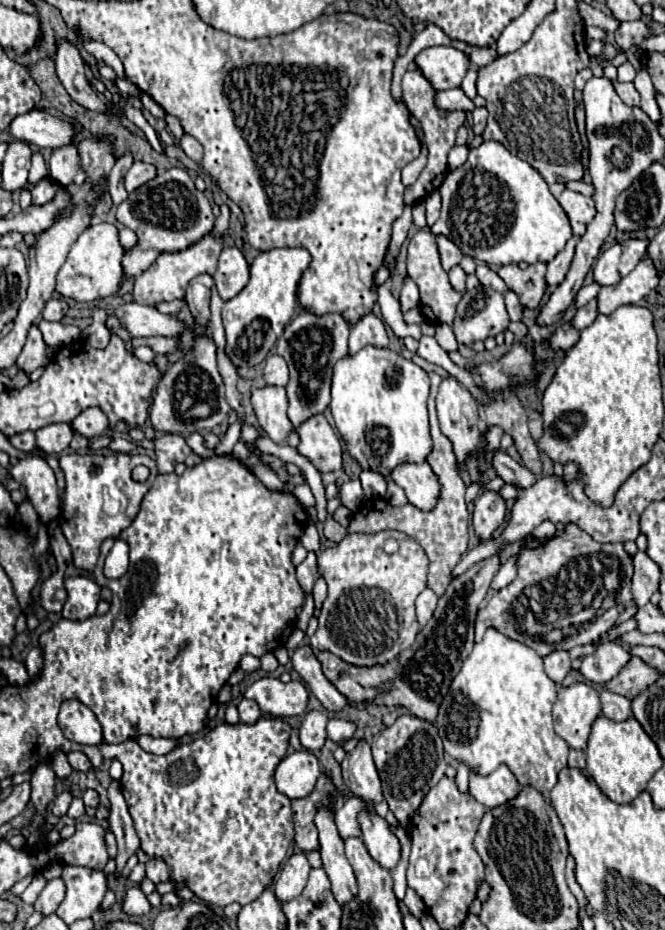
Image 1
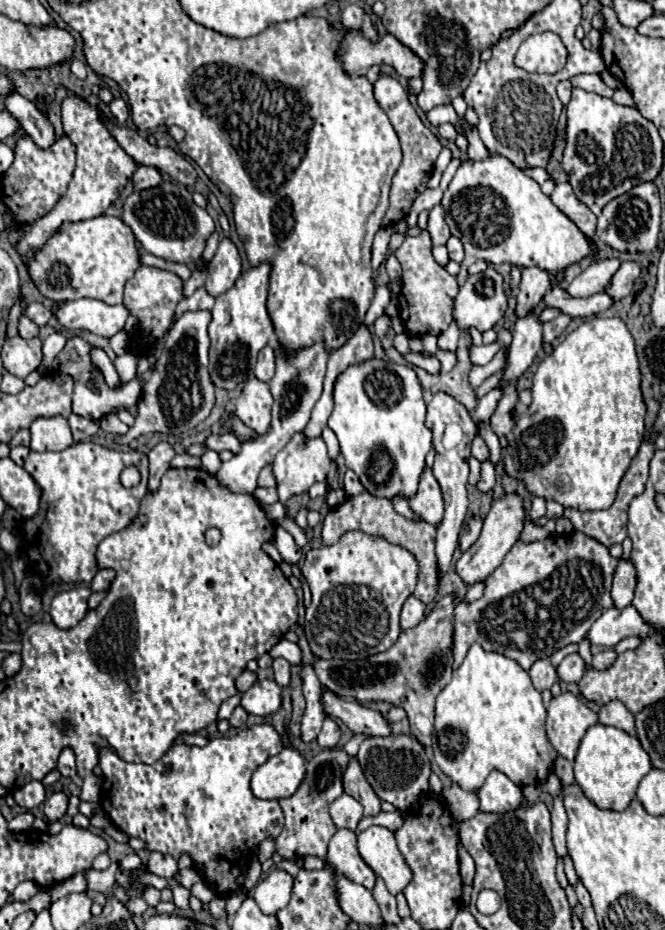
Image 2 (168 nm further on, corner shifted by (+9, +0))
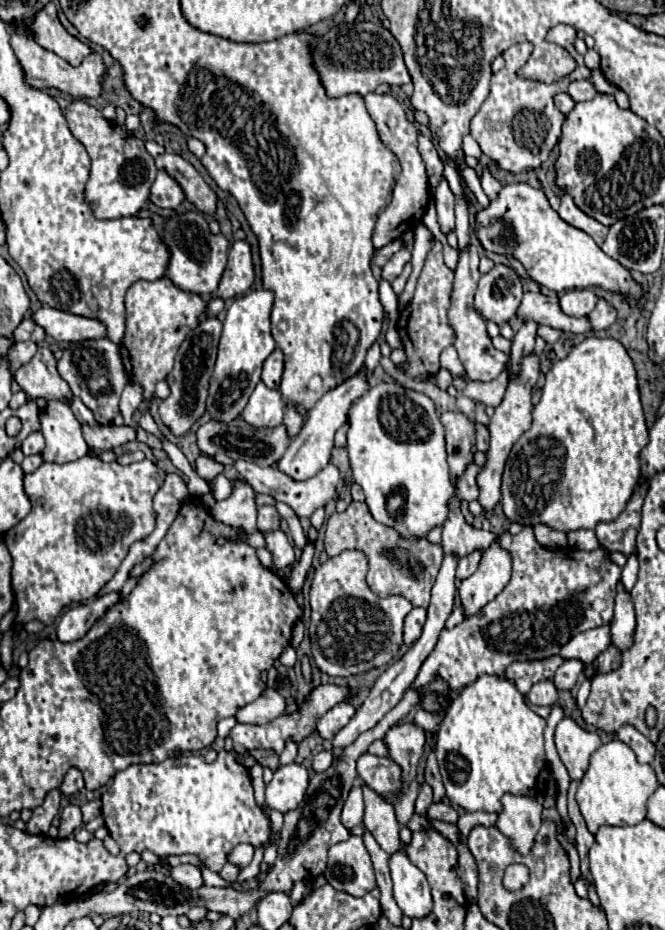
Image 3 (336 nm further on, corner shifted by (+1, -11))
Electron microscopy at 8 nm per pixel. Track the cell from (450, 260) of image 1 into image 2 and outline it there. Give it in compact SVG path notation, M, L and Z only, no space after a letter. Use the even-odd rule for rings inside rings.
M434 205L430 209L430 217L428 217L428 227L426 227L432 235L432 243L434 245L444 245L450 237L450 227L446 223L446 209L442 205Z

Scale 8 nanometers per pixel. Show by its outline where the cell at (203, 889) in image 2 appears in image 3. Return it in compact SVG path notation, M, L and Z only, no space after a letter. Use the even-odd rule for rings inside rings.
M180 864L180 866L174 866L170 868L170 876L180 884L180 886L186 886L186 888L200 888L202 886L202 874L198 868L190 866L190 864Z

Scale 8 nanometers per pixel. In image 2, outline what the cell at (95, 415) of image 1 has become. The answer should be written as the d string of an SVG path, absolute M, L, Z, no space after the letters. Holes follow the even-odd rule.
M70 337L66 341L66 347L60 351L60 355L54 359L52 367L54 371L58 373L64 373L64 375L70 375L74 379L74 393L72 393L72 411L76 415L82 415L82 417L88 417L88 419L102 419L104 415L108 415L110 411L118 409L118 407L130 407L130 405L136 405L138 399L136 399L136 391L116 391L116 389L110 389L104 381L104 375L102 371L92 363L90 359L90 353L92 353L94 345L90 345L88 341L84 341L82 337Z

